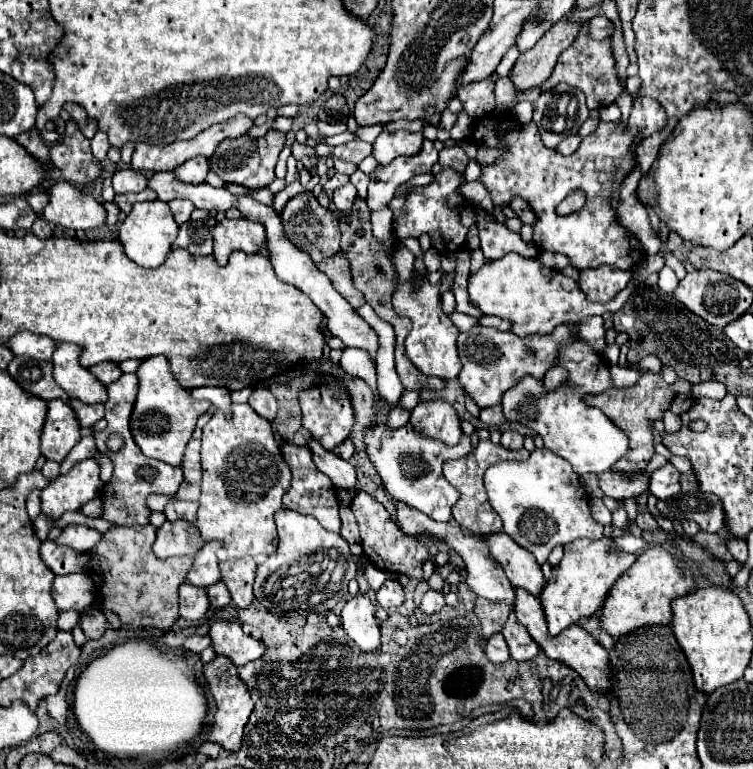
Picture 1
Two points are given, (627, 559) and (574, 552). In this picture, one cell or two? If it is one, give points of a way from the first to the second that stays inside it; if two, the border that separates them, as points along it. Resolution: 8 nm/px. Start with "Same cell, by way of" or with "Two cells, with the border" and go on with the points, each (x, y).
Same cell, by way of (604, 571), (572, 568)

